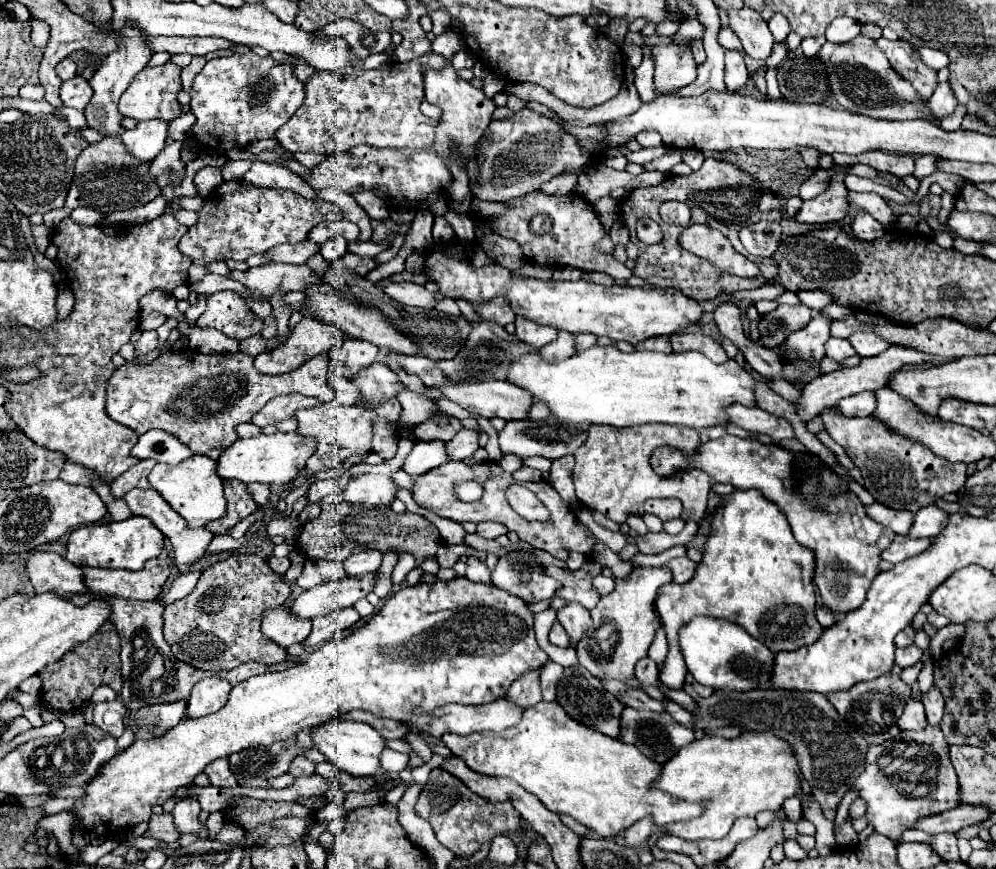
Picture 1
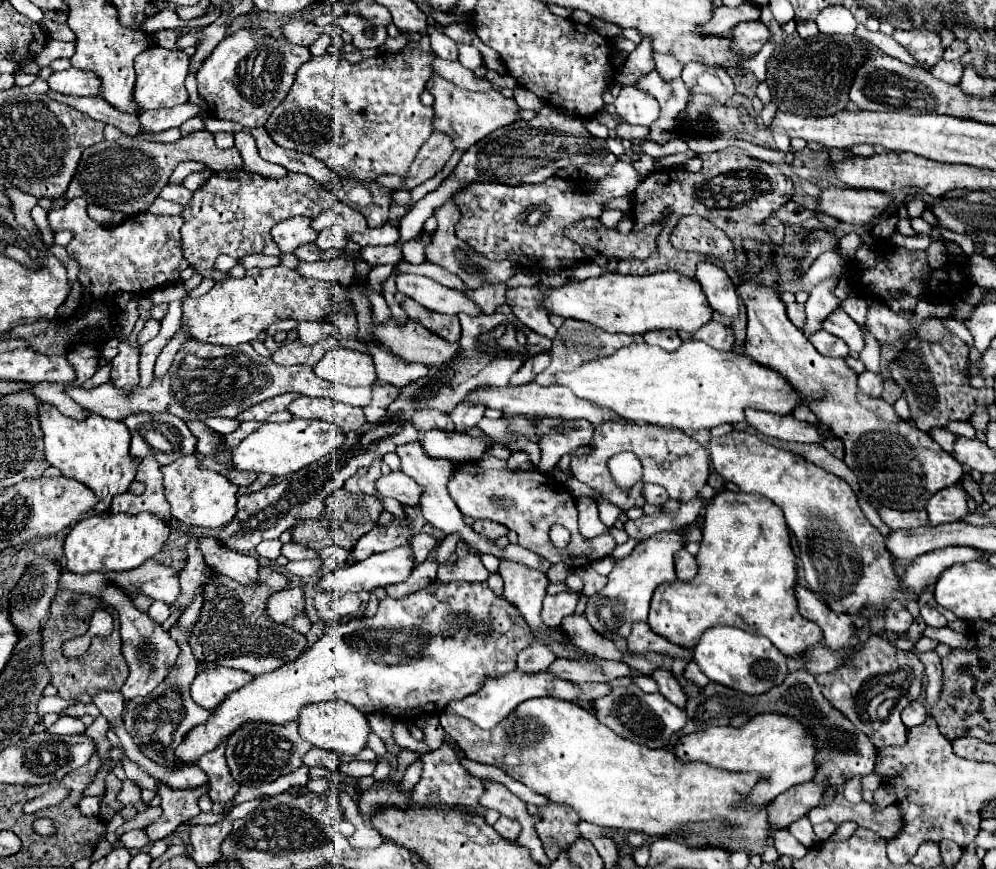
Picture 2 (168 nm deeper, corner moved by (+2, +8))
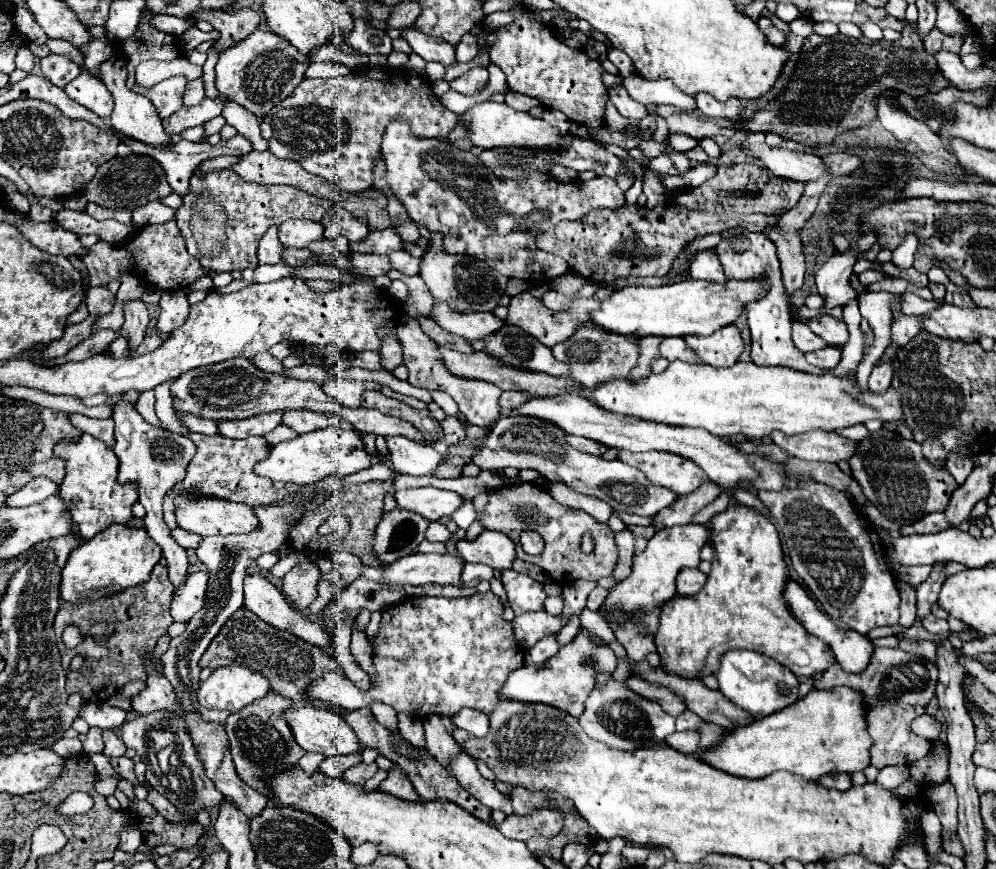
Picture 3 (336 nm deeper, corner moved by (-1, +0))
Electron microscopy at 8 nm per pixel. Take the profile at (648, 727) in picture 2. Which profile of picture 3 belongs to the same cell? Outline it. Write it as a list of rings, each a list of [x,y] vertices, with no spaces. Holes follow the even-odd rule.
[[[610,680],[592,690],[578,722],[588,736],[618,750],[650,748],[664,742],[668,734],[676,732],[674,718],[668,712],[664,712],[658,702],[642,698],[640,694],[632,692],[622,682],[616,682],[616,680]]]

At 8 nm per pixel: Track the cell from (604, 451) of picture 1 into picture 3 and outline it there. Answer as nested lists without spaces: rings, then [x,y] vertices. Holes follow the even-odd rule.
[[[618,450],[618,460],[640,468],[654,484],[664,484],[666,488],[672,488],[678,496],[690,494],[706,478],[704,472],[696,468],[696,464],[670,452],[634,454],[634,452]]]

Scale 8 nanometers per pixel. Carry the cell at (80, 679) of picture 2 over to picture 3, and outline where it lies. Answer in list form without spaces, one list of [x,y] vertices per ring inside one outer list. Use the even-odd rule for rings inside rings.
[[[156,564],[150,574],[150,580],[140,584],[140,588],[128,588],[128,592],[122,592],[120,596],[100,598],[96,602],[84,600],[80,604],[60,604],[54,620],[56,636],[60,638],[62,626],[68,626],[68,624],[76,624],[84,634],[84,640],[76,648],[66,648],[62,640],[58,642],[64,668],[70,666],[76,654],[86,658],[82,672],[68,672],[66,688],[70,694],[80,692],[86,702],[98,702],[116,694],[118,690],[122,690],[124,684],[132,680],[146,680],[148,672],[144,668],[142,656],[150,650],[148,646],[156,646],[158,638],[164,636],[168,626],[174,622],[174,618],[170,616],[172,594],[166,594],[166,576],[168,576],[168,568],[164,564]],[[98,622],[112,622],[116,626],[114,636],[110,636],[108,642],[104,644],[98,644],[92,640],[92,636],[88,636],[88,628]],[[86,666],[88,666],[88,672],[86,672]]]

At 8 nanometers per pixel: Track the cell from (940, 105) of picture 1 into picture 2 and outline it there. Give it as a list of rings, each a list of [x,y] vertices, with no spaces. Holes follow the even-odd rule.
[[[939,60],[939,62],[931,68],[931,74],[933,74],[937,80],[943,80],[943,82],[947,82],[947,84],[957,86],[957,84],[961,82],[961,76],[963,76],[963,66],[959,64],[959,60],[953,60],[953,62]]]

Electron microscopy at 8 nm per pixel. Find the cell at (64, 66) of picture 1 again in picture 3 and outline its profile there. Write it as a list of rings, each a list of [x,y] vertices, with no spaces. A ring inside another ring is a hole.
[[[50,54],[48,58],[42,58],[40,64],[42,64],[44,76],[58,88],[64,88],[66,84],[70,84],[82,72],[80,66],[64,54]]]

